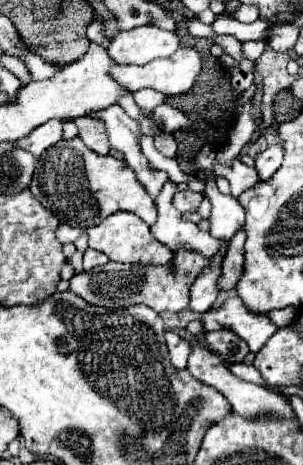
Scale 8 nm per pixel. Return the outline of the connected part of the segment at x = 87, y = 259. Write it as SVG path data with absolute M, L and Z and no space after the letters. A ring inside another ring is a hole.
M86 250L84 254L84 270L92 270L94 266L100 266L100 264L106 264L110 258L98 250Z

